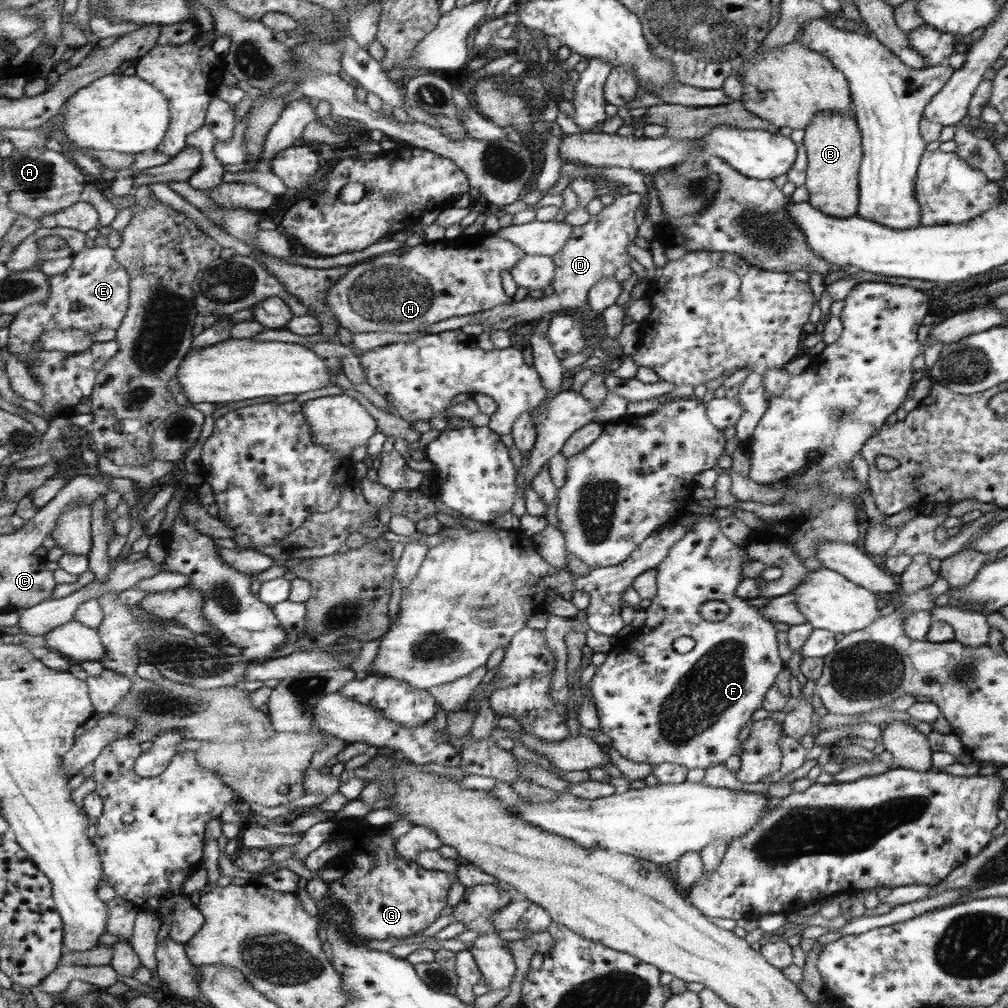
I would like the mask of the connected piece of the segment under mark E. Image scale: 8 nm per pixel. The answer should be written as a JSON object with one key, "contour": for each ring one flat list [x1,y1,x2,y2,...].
{"contour":[[108,246,84,247,73,254,72,265,64,273,48,278,50,288,47,299,18,311,9,326,9,352,18,357,42,350,39,337,52,328,78,329,89,333,120,328,129,310,132,278,114,256,116,251]]}

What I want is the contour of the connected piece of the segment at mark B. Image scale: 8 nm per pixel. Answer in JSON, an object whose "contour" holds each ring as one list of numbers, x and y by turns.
{"contour":[[818,113,810,125,804,128,804,149,807,153,805,187,810,194,808,202,834,218,850,218,858,214,858,168,861,168,863,150,861,130,857,118,840,113]]}

